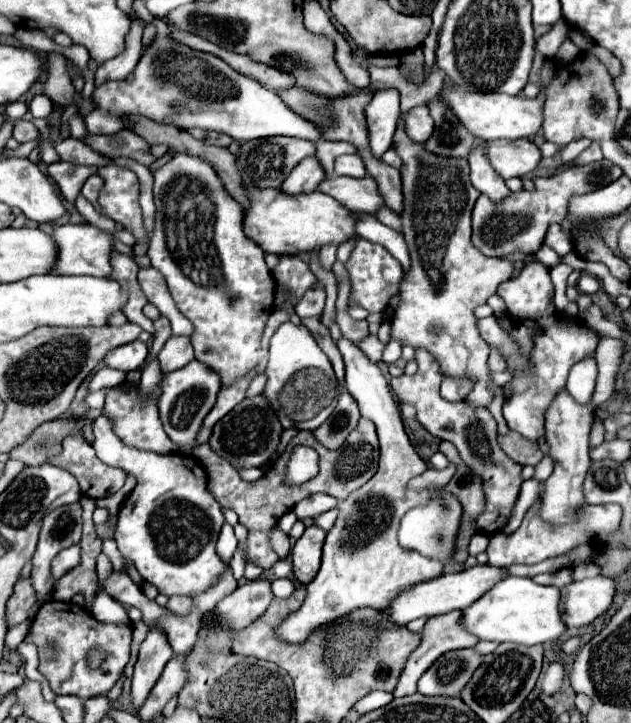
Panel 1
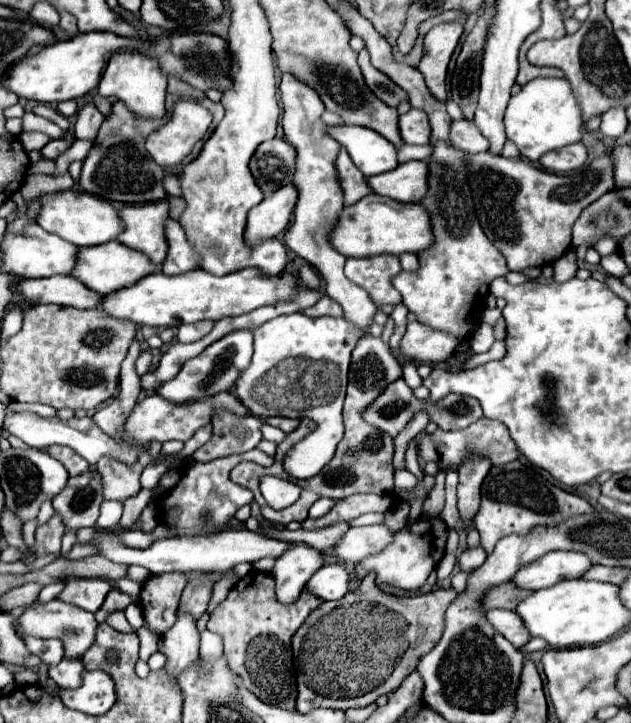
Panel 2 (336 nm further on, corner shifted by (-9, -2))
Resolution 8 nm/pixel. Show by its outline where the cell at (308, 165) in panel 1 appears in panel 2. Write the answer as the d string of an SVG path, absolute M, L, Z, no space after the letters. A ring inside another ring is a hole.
M293 185L281 187L281 191L275 191L273 195L265 197L247 215L245 241L257 245L265 239L283 233L289 225L295 203L297 203L297 189Z

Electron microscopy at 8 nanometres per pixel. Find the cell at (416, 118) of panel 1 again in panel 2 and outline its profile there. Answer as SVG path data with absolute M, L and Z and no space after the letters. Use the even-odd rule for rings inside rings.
M465 119L453 121L449 137L451 137L453 147L459 147L461 151L481 153L481 151L489 149L489 141L481 135L481 131L477 131L473 121L465 121Z

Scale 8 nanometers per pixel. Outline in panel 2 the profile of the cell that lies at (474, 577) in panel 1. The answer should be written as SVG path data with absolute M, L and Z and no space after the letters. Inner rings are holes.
M551 551L541 559L521 567L513 577L513 583L523 589L543 589L553 587L563 579L581 577L589 567L593 567L589 555L577 551Z

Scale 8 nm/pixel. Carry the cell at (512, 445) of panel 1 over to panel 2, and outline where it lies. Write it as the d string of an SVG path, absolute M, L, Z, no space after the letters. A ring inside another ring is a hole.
M483 417L477 423L469 425L467 429L461 429L461 431L447 433L443 429L437 429L431 435L421 435L421 439L419 439L419 455L423 457L425 463L433 461L441 469L449 469L449 467L457 469L471 455L481 455L481 457L487 457L493 465L503 465L503 463L515 461L519 457L519 451L517 451L513 439L509 437L507 427L501 421L493 421L493 419Z

